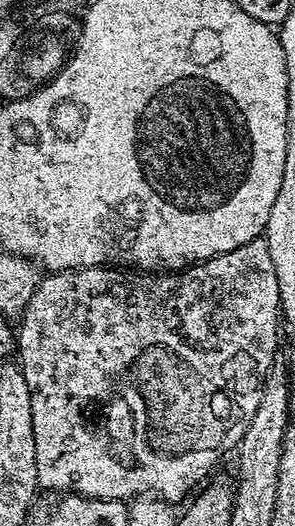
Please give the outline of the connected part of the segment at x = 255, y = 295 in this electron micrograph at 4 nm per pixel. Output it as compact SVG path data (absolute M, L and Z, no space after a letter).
M263 239L242 243L242 247L234 251L226 251L209 261L189 265L187 269L179 271L129 271L124 267L97 267L67 269L43 276L24 316L18 321L18 364L24 370L26 383L30 387L34 455L38 459L40 489L57 489L60 495L71 491L99 501L128 503L141 495L155 495L169 503L183 502L205 480L203 477L212 467L235 450L242 435L246 435L246 427L250 427L250 419L254 419L254 411L258 411L258 399L262 395L268 369L277 356L276 321L278 325L279 317L278 275L274 275L270 247Z

